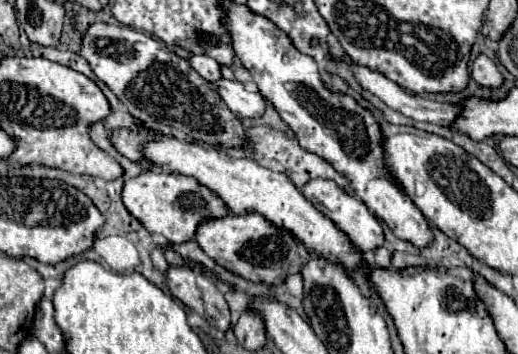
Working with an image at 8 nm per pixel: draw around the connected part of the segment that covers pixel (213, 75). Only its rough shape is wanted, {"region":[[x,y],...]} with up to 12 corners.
{"region":[[192,55],[192,65],[210,83],[222,79],[220,65],[208,55]]}

